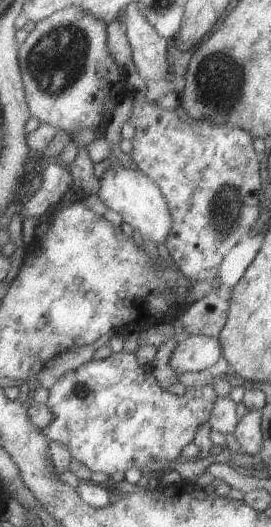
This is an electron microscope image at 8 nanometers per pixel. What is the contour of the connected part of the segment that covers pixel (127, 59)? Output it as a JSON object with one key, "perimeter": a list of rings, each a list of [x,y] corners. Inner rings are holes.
{"perimeter":[[[118,18],[108,26],[108,31],[109,50],[115,56],[121,70],[127,75],[129,87],[133,87],[134,90],[145,89],[145,80],[141,78],[141,74],[139,74],[139,70],[133,62],[133,50],[131,50],[131,44],[129,44],[127,26],[123,24],[121,18]]]}

